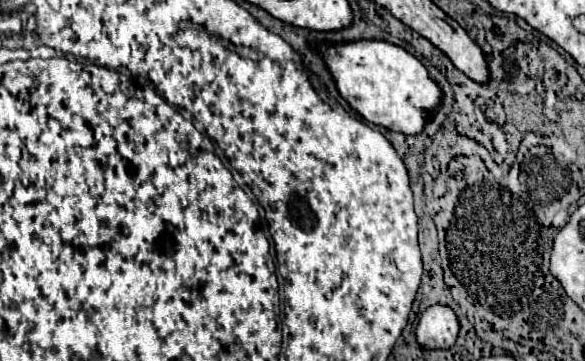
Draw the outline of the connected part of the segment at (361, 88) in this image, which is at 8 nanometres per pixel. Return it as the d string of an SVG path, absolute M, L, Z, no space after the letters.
M356 41L342 45L322 43L320 49L340 95L366 121L404 135L416 135L424 131L424 125L440 109L440 85L428 75L422 61L406 49L386 41Z

